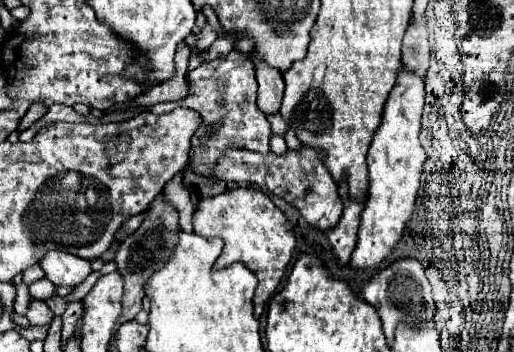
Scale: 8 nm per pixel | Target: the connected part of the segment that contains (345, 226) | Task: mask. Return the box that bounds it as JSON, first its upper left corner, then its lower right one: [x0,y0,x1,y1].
[326,179,364,265]

